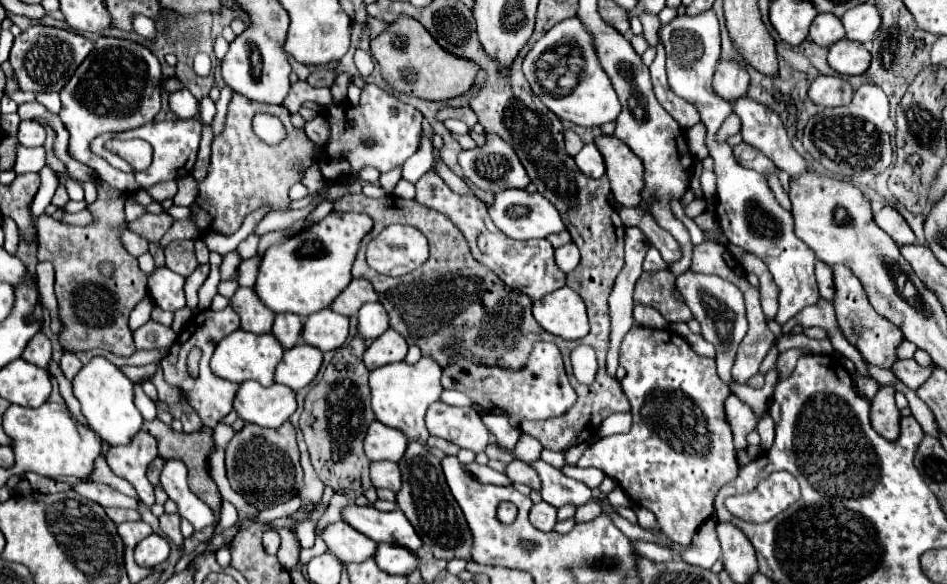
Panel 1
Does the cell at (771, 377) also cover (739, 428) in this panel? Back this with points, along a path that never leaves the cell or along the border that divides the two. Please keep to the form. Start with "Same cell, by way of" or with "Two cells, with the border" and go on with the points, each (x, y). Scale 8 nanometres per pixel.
Two cells, with the border (731, 393), (737, 395), (737, 397), (739, 397), (741, 401), (744, 401), (751, 408), (751, 411), (755, 414), (756, 420), (758, 422)

